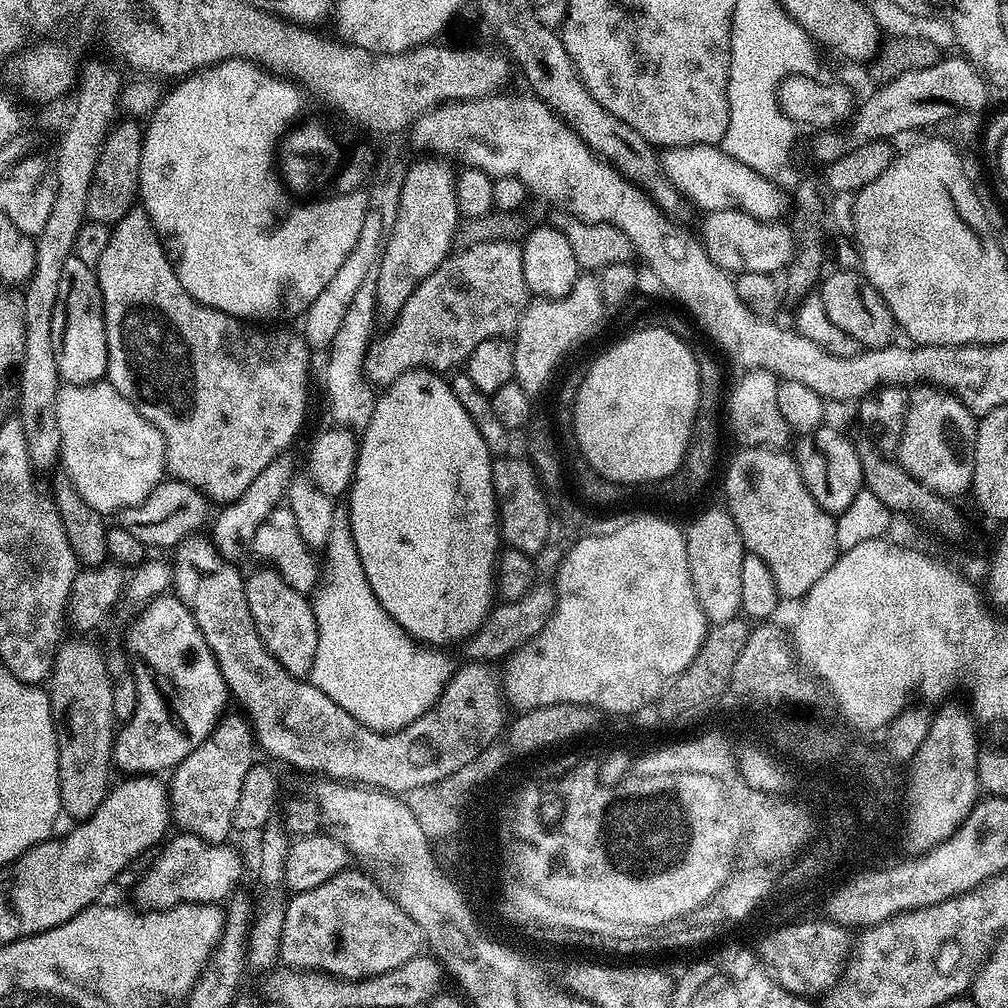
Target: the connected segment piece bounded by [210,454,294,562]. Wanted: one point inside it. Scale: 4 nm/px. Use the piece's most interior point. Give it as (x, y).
(232, 533)

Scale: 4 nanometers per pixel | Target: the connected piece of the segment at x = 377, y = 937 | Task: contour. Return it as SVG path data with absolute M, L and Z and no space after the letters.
M345 870L337 874L334 878L330 878L326 882L322 882L322 886L314 886L314 890L306 890L305 892L296 892L295 895L287 901L284 909L284 921L282 922L282 946L280 947L279 963L285 964L288 970L295 970L300 974L323 974L325 977L335 977L339 981L359 981L368 978L374 978L378 974L386 974L390 970L394 970L403 963L408 962L422 952L422 937L420 927L414 922L414 918L410 918L410 914L406 914L406 910L402 910L399 903L395 899L392 900L371 880L368 876L363 876L360 872L352 872L353 870Z

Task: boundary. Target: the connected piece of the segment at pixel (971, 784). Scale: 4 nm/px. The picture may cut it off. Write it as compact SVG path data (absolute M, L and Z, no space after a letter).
M948 704L945 708L935 709L932 717L932 725L926 734L926 742L918 746L916 755L910 761L910 771L907 773L911 779L912 807L906 817L907 823L912 823L920 831L920 836L928 840L929 845L941 844L943 840L951 836L962 826L962 822L972 812L972 808L978 803L978 789L980 788L979 778L976 776L976 761L978 760L982 744L976 737L977 721L973 713L967 707L960 704Z

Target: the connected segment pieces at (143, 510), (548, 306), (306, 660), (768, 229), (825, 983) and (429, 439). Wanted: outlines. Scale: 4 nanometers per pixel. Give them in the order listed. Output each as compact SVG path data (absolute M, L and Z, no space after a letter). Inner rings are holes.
M168 478L161 482L138 506L130 506L119 513L118 524L119 527L130 530L130 534L134 534L134 538L138 538L138 542L142 542L149 549L168 548L168 550L172 550L175 549L176 545L181 544L183 540L187 539L188 536L197 535L203 529L200 527L204 523L204 527L209 523L210 512L208 516L208 507L210 507L210 501L204 493L186 482L175 478Z
M581 274L576 277L574 286L570 290L570 294L566 294L557 300L545 300L536 298L528 305L528 309L522 314L520 324L514 333L514 377L515 383L522 386L522 390L526 390L529 394L537 394L548 384L548 379L552 376L552 371L560 364L560 359L567 352L575 350L579 344L584 344L596 331L600 328L600 323L604 320L604 312L606 313L606 305L600 289L600 281L595 275Z
M260 566L256 573L244 582L244 593L250 610L250 618L254 618L254 626L270 654L292 676L308 678L312 675L314 654L318 650L318 626L316 610L309 597L303 592L294 590L282 578L282 574L271 566Z
M738 208L709 212L703 219L702 243L708 251L708 257L729 274L742 272L780 274L785 271L796 253L797 248L787 223L759 220Z
M806 919L781 923L773 932L766 933L760 940L758 955L764 961L764 967L787 992L805 998L823 997L839 983L844 967L850 960L850 932L844 925L831 919Z
M417 370L402 374L402 378L398 378L393 384L387 385L383 389L382 395L376 401L376 409L374 410L374 418L370 418L370 422L362 430L362 435L358 440L358 455L356 458L356 473L352 479L352 487L350 489L350 497L352 501L346 505L347 511L350 513L352 521L352 533L354 534L354 546L358 546L358 558L362 558L362 570L366 570L366 578L370 582L370 590L374 592L374 598L378 600L384 613L388 619L394 621L407 636L413 641L419 642L424 646L442 646L438 644L456 644L467 641L473 636L488 619L489 612L494 607L494 589L497 587L497 561L502 552L502 537L500 534L500 513L496 511L496 491L494 490L494 482L492 481L492 462L493 453L489 452L486 442L482 438L482 434L478 434L478 426L474 426L474 422L470 422L470 414L466 414L466 410L462 410L462 402L458 402L458 398L454 398L451 383L445 379L443 375L437 374L431 370Z

